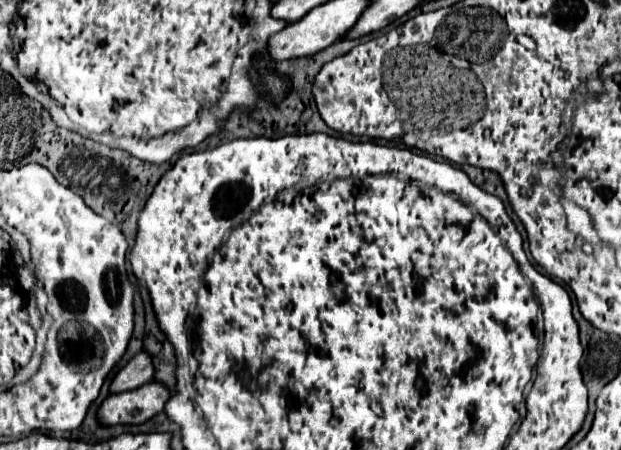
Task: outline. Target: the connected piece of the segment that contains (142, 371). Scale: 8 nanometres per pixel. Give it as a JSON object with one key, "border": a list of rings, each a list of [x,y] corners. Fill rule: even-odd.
{"border":[[[138,353],[114,375],[110,383],[110,393],[124,393],[124,391],[138,389],[150,383],[152,375],[154,375],[154,369],[152,369],[150,355]]]}

